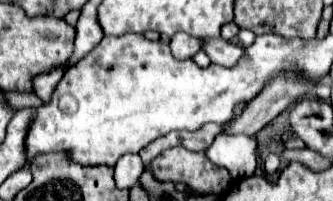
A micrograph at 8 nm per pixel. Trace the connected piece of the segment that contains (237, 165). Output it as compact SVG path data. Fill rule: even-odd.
M220 134L204 154L212 164L226 168L234 180L248 178L256 170L256 140L246 134Z

